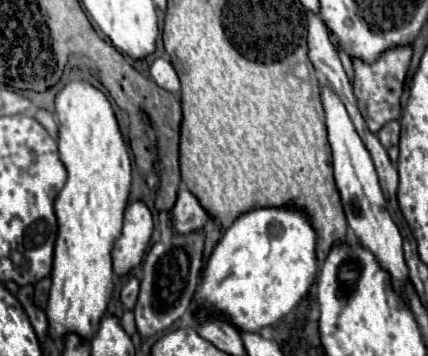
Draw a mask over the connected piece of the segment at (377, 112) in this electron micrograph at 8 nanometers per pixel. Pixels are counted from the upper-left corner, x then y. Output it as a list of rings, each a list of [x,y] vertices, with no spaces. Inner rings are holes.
[[[412,45],[390,47],[374,63],[366,63],[358,57],[352,59],[352,67],[354,67],[352,87],[354,87],[354,95],[358,99],[358,109],[364,117],[370,133],[376,135],[384,123],[400,119],[400,113],[402,113],[400,97],[404,91],[404,81],[406,81],[406,71],[410,67],[410,59],[412,59]]]

